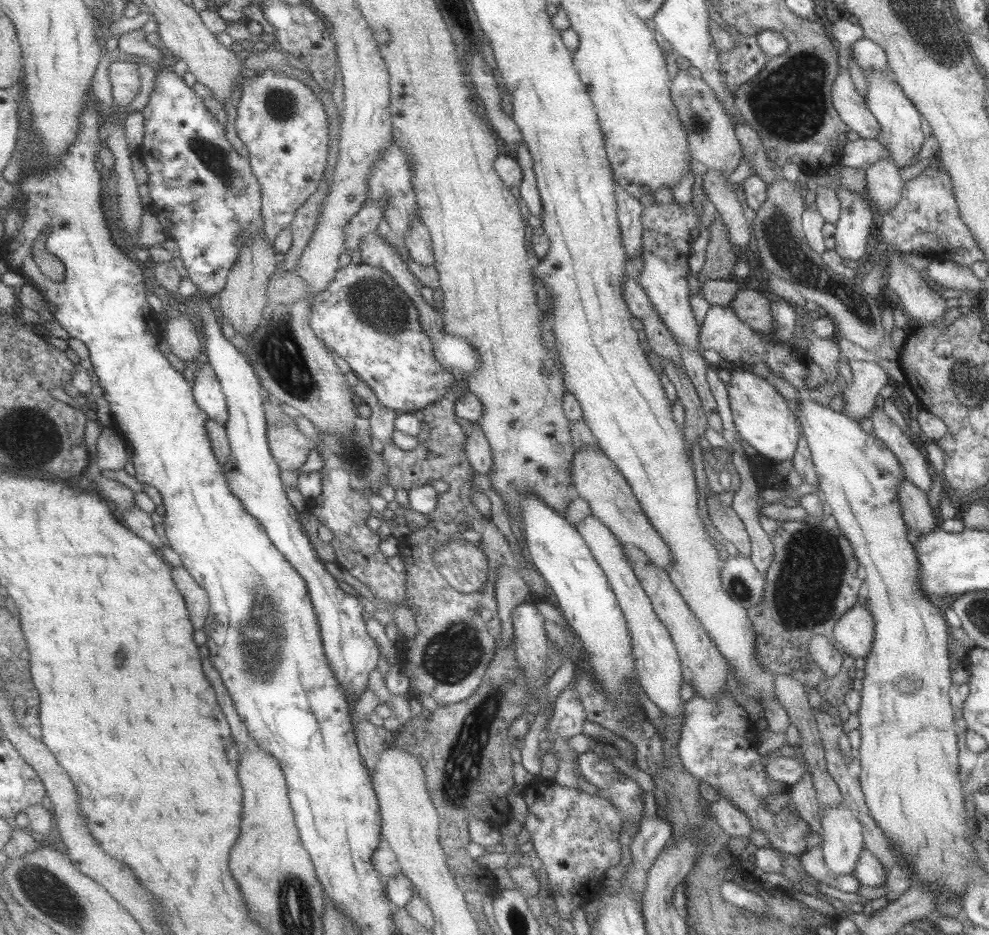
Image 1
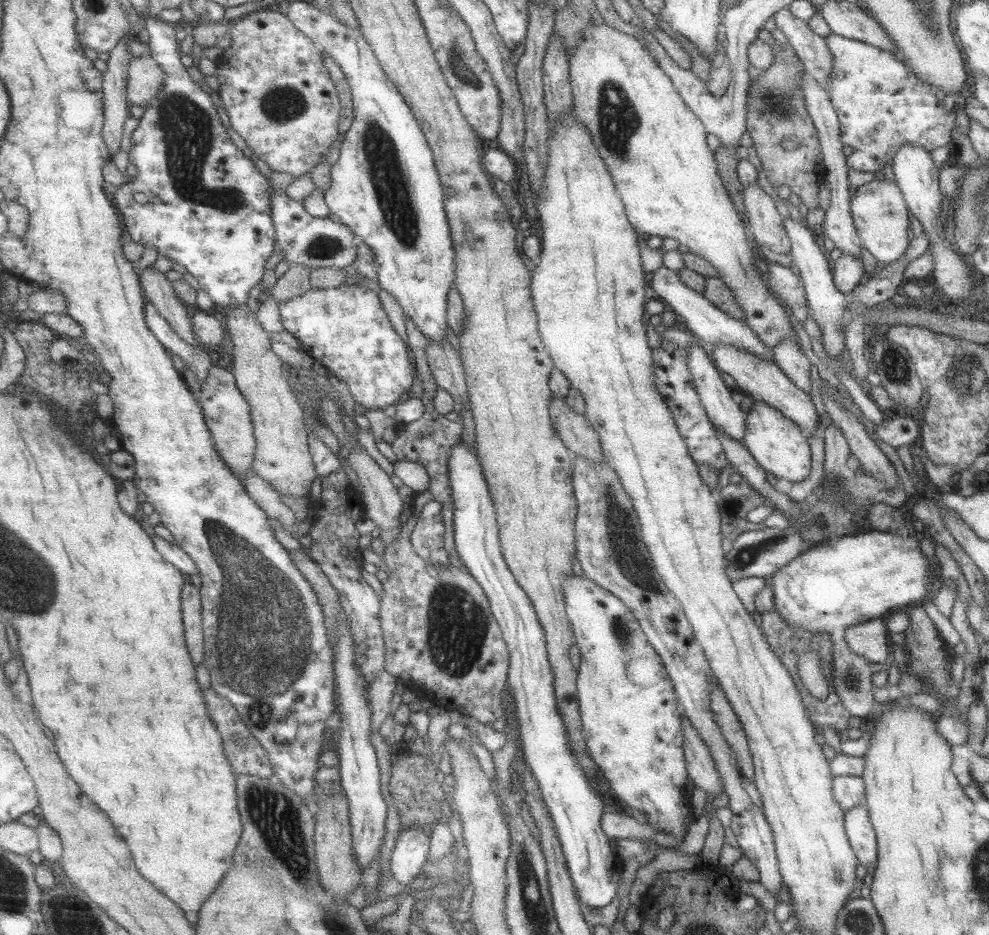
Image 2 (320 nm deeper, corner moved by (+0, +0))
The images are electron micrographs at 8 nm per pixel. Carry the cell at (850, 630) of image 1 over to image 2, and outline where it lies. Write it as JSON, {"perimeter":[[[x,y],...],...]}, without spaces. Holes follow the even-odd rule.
{"perimeter":[[[873,618],[848,626],[845,630],[844,642],[847,648],[862,656],[867,662],[878,662],[888,666],[887,647],[888,630],[880,618]]]}

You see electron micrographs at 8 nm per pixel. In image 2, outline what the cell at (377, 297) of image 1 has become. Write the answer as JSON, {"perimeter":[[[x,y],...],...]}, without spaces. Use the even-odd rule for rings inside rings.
{"perimeter":[[[352,281],[336,289],[313,287],[304,296],[280,304],[286,330],[298,338],[302,349],[325,367],[329,374],[334,374],[348,386],[352,398],[358,403],[359,410],[385,409],[391,404],[397,405],[405,396],[410,395],[415,380],[415,368],[418,373],[417,364],[409,360],[409,350],[405,340],[395,332],[381,303],[377,292]]]}

